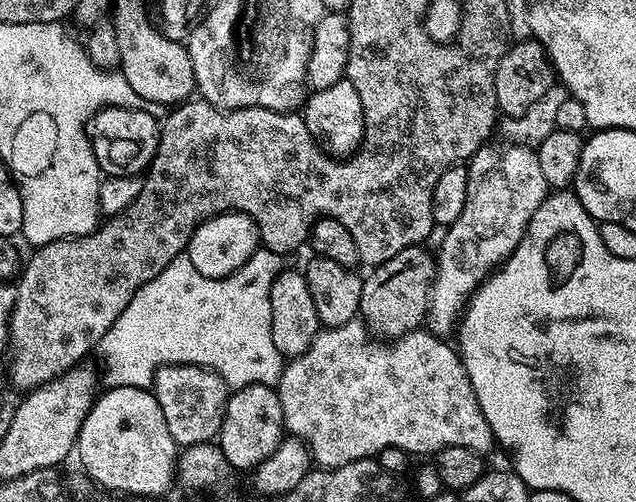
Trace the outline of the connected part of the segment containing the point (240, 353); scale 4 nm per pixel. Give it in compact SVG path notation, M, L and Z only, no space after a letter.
M258 248L233 274L225 278L203 276L191 264L188 256L171 260L168 271L155 280L143 284L139 292L123 308L119 320L103 336L99 354L109 361L109 378L113 386L152 387L157 367L187 364L208 366L216 370L225 385L233 390L244 386L263 384L276 387L281 379L283 359L275 340L271 340L271 284L286 269L284 257L264 248Z

